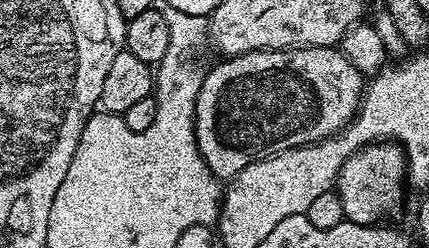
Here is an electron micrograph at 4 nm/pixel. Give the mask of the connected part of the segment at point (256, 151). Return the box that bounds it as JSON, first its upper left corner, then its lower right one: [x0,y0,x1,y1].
[196,47,366,181]

